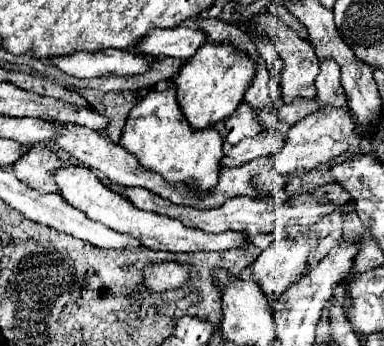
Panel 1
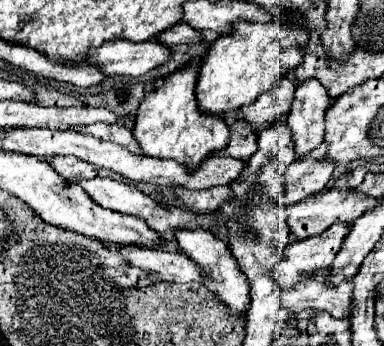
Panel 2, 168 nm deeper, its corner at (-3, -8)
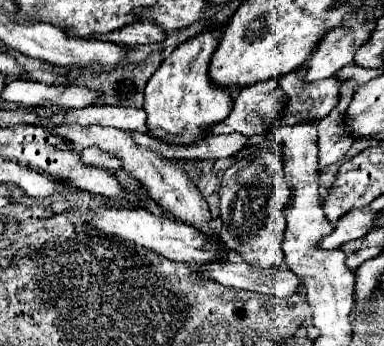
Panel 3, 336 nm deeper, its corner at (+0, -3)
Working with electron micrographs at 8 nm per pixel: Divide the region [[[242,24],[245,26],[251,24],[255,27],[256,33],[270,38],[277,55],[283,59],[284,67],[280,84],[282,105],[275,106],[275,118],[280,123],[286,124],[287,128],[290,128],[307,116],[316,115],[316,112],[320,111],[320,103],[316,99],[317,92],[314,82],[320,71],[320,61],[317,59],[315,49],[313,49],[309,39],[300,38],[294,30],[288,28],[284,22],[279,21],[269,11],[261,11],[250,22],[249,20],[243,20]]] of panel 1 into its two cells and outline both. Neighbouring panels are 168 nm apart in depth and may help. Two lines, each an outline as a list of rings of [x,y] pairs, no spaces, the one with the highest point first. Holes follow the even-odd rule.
[[[269,11],[257,13],[249,22],[243,20],[245,26],[255,27],[256,33],[264,35],[271,39],[273,47],[277,55],[283,59],[284,67],[282,72],[282,82],[280,88],[282,90],[282,101],[295,101],[297,98],[316,99],[315,79],[320,71],[320,61],[317,59],[315,49],[309,42],[309,39],[300,38],[294,30],[288,28],[284,22],[270,14]]]
[[[297,98],[295,101],[282,101],[282,105],[275,106],[275,118],[290,128],[307,116],[316,115],[318,111],[320,111],[318,99]]]

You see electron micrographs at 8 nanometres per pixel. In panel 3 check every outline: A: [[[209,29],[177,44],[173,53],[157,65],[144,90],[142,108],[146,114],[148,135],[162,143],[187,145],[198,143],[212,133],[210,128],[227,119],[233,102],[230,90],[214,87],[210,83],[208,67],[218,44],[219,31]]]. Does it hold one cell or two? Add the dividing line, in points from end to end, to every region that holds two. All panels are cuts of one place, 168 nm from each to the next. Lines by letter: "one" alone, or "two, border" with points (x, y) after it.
A: one

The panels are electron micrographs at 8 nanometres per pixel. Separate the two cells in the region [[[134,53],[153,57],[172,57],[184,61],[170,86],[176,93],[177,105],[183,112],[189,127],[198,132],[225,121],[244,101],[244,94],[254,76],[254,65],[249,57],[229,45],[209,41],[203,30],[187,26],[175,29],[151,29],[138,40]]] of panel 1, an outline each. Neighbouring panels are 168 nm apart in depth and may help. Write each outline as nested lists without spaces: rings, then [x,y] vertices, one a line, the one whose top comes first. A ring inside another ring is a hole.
[[[177,26],[175,29],[153,28],[142,40],[138,40],[134,53],[151,55],[155,59],[165,56],[187,61],[206,42],[209,42],[209,38],[200,29],[187,26]]]
[[[212,41],[201,45],[194,56],[184,61],[170,86],[176,93],[177,105],[189,127],[198,132],[225,121],[244,101],[244,94],[254,76],[254,65],[249,57],[229,45]]]

